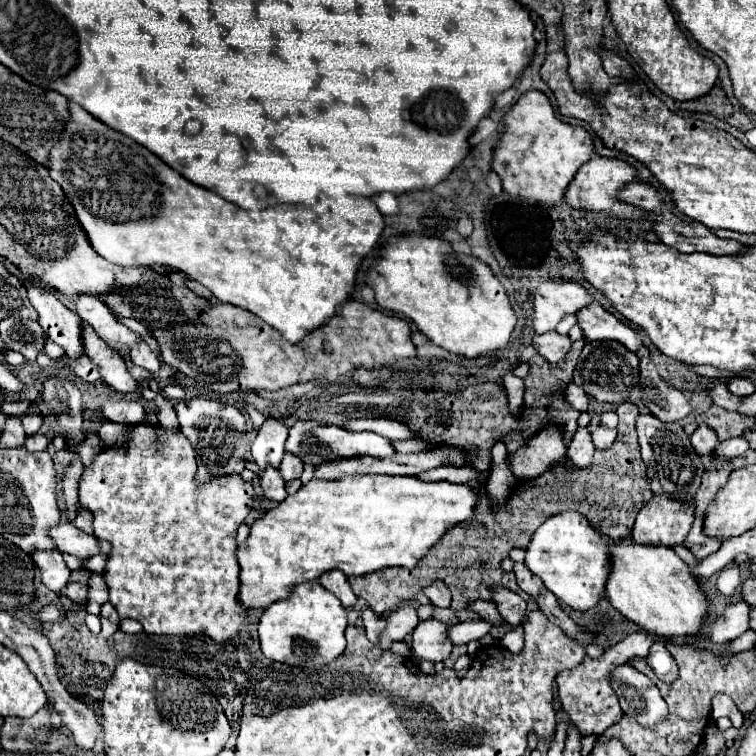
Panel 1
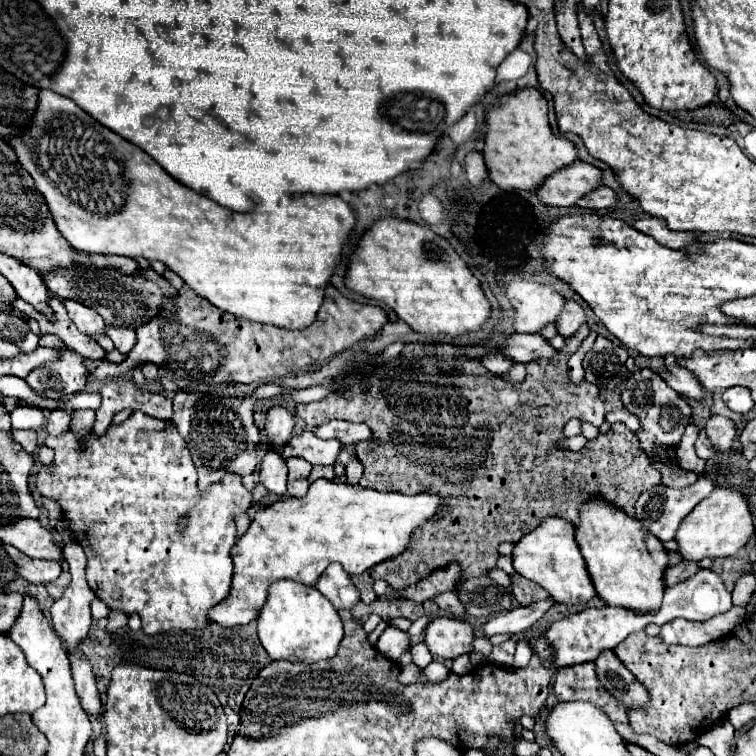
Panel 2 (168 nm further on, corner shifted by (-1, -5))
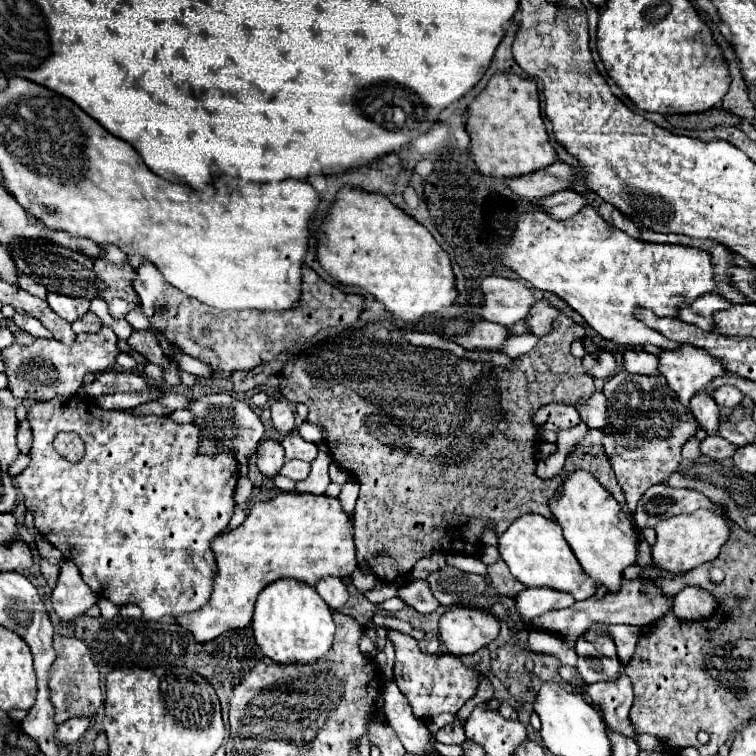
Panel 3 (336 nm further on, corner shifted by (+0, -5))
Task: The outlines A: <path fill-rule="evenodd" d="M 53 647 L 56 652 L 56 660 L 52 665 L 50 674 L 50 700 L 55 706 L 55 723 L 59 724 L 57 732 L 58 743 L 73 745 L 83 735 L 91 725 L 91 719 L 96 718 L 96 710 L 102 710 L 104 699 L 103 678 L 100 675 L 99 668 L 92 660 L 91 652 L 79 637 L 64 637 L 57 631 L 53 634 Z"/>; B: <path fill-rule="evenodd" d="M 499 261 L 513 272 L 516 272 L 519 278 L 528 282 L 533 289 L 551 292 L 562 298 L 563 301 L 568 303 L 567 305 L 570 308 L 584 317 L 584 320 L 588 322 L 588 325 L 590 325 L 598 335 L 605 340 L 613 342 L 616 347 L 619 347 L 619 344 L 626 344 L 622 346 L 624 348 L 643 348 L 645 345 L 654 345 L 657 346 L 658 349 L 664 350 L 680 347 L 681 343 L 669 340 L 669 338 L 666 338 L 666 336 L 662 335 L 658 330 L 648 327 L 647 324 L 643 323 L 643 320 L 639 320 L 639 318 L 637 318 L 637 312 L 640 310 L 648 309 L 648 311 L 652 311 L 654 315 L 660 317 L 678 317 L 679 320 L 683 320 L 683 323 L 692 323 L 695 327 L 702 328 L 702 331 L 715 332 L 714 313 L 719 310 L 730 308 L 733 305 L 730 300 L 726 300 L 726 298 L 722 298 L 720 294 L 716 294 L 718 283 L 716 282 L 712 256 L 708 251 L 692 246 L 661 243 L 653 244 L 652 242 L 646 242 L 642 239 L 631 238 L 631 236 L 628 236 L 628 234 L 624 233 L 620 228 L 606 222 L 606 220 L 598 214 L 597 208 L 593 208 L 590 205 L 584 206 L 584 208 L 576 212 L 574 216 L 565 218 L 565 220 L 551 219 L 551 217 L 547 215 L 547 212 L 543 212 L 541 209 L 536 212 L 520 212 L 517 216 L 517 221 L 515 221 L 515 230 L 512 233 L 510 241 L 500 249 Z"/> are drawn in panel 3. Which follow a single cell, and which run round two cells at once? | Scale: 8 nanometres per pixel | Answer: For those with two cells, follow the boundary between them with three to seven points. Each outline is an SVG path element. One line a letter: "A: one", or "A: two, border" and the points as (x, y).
A: two, border (91, 718), (86, 715), (72, 716), (59, 725)
B: two, border (715, 293), (706, 292), (696, 299), (682, 303), (678, 307), (677, 316)

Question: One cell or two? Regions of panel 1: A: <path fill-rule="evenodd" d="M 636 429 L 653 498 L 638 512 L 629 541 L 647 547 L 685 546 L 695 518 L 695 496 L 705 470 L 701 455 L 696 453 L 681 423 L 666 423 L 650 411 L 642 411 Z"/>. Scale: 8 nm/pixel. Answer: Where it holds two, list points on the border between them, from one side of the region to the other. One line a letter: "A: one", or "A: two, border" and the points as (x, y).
A: two, border (653, 496), (665, 495), (674, 500), (693, 503)

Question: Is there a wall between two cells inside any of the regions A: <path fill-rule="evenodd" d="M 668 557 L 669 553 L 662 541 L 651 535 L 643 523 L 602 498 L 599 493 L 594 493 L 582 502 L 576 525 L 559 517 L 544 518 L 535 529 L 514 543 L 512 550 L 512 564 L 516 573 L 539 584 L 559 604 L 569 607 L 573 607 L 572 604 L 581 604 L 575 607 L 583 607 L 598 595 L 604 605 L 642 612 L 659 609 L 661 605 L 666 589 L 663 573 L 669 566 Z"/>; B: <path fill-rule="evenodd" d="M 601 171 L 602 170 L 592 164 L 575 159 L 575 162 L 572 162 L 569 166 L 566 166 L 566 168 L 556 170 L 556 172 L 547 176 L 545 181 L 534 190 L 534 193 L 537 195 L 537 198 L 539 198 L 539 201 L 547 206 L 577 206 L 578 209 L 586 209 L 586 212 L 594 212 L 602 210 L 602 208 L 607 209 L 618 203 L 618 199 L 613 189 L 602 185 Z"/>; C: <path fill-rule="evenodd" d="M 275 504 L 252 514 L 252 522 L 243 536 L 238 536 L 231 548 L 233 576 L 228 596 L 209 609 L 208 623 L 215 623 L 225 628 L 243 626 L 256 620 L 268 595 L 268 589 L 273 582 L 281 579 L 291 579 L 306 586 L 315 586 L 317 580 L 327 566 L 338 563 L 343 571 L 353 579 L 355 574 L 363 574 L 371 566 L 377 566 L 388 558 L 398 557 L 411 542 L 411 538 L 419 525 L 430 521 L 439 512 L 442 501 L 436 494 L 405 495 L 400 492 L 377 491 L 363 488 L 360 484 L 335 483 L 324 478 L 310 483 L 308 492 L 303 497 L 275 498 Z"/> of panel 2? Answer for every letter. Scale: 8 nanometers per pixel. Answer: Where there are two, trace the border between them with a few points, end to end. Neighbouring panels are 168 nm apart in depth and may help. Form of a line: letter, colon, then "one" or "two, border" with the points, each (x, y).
A: two, border (574, 525), (574, 541), (582, 555), (588, 576), (597, 594)
B: two, border (601, 185), (599, 184), (591, 191), (585, 193), (575, 203), (576, 205)
C: one

